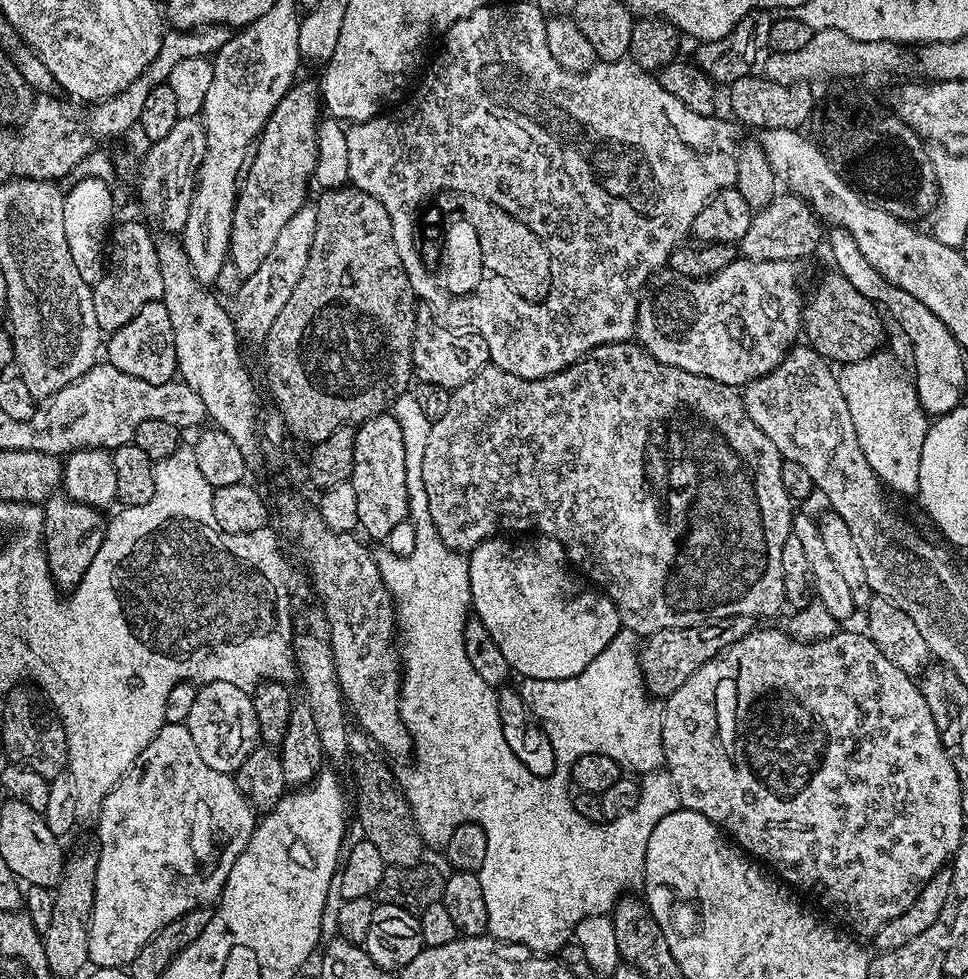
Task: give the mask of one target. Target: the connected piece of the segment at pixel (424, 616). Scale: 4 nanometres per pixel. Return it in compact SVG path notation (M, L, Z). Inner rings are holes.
M416 418L412 428L417 432L417 436L405 439L404 449L406 450L406 486L408 487L408 511L410 513L410 524L416 527L416 549L409 556L395 556L392 552L379 553L378 563L380 565L380 573L382 574L382 582L390 590L392 602L396 605L396 622L399 628L398 640L399 645L398 656L402 661L402 679L400 682L400 721L407 726L409 734L412 736L412 746L414 749L414 761L416 765L409 770L405 776L402 776L402 787L404 796L408 799L408 805L412 811L412 816L416 819L416 825L420 831L420 836L423 838L425 845L443 846L448 843L450 834L454 834L454 830L463 824L477 824L482 826L482 830L486 834L486 862L482 869L480 881L482 882L482 898L486 898L486 914L488 915L488 932L495 936L498 940L505 940L511 944L524 944L533 952L541 954L556 954L560 947L567 940L573 939L578 922L582 922L582 918L587 916L603 916L611 913L615 909L616 903L620 901L620 897L625 895L629 890L636 890L643 885L644 882L644 863L646 862L646 842L647 835L632 836L632 828L627 823L627 819L608 820L603 823L592 823L587 821L573 804L573 797L568 792L568 788L559 780L559 775L553 774L547 778L543 776L535 776L530 770L526 770L526 766L516 757L514 750L510 750L510 746L504 737L504 731L500 725L498 718L498 695L497 689L493 685L482 682L482 678L478 678L478 670L474 670L474 666L464 664L464 668L460 668L460 676L456 676L456 668L452 668L452 640L448 640L448 644L444 644L444 652L440 652L440 648L436 648L436 596L472 596L470 594L470 574L468 573L468 561L459 552L452 551L447 548L442 542L442 538L438 534L438 530L434 526L434 522L430 518L430 510L428 509L428 499L426 498L426 486L422 482L422 454L426 454L426 442L428 441L429 421L423 418Z

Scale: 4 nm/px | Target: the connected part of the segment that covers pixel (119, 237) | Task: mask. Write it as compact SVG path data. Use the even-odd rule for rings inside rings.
M120 221L111 229L108 261L102 278L93 285L94 316L101 333L112 335L130 322L138 310L164 297L161 267L158 266L155 237L140 222Z

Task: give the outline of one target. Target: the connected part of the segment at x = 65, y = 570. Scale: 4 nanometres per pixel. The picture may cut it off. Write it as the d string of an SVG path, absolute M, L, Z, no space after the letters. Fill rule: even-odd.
M53 494L43 501L44 510L44 559L52 581L61 590L71 590L82 582L86 570L90 570L90 562L104 541L108 532L106 516L101 509L86 506L82 502L72 500L66 494Z

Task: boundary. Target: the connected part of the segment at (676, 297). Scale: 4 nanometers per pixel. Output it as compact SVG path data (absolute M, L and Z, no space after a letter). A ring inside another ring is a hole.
M737 258L724 269L704 279L677 279L677 284L660 288L645 299L636 316L636 335L644 351L660 364L714 378L714 382L747 386L770 374L801 339L804 323L804 300L796 285L797 265L791 260L758 262Z

